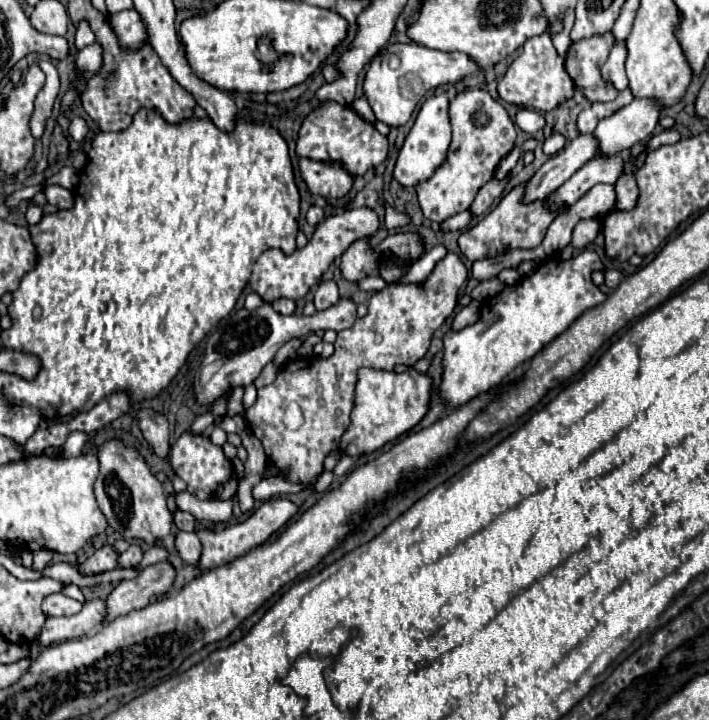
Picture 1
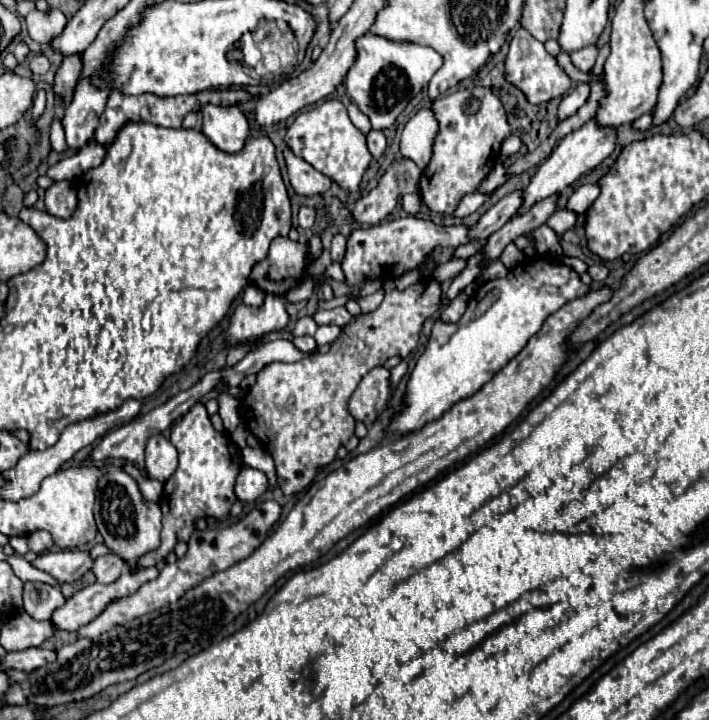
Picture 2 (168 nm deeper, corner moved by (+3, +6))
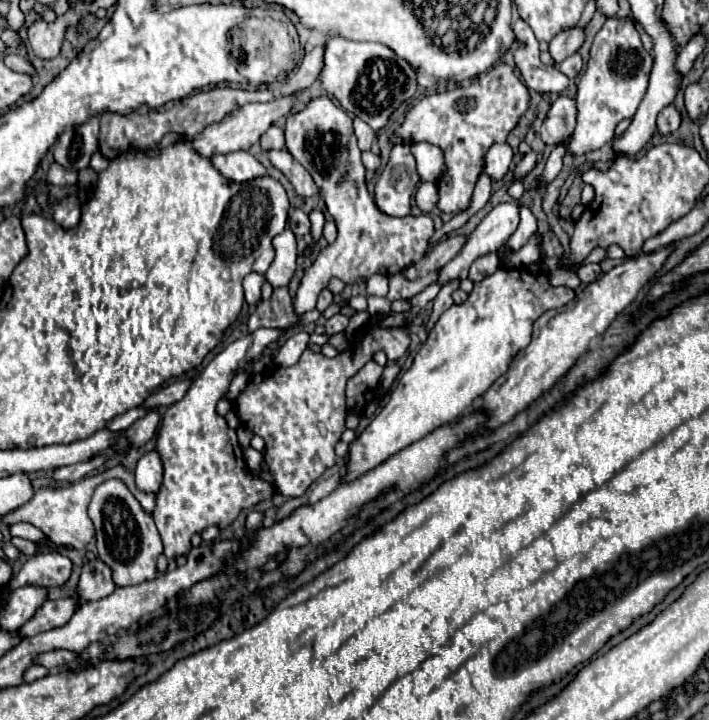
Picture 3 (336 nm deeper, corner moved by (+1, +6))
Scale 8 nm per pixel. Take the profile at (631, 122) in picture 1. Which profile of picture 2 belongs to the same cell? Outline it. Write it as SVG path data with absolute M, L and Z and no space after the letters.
M590 120L580 130L570 132L564 140L558 142L558 146L554 148L550 158L540 164L540 168L532 176L530 184L522 190L522 210L518 210L516 216L530 210L530 206L534 206L536 202L562 192L566 186L570 186L574 180L578 180L584 172L596 168L602 160L606 160L614 152L614 148L616 148L616 130L608 128L608 126L600 128L596 124L596 120Z

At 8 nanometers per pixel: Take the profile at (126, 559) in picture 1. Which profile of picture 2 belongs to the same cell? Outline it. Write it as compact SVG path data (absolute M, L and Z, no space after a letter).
M106 554L106 556L96 558L94 566L92 566L96 582L100 582L100 584L116 582L120 578L122 570L124 570L124 562L114 554Z

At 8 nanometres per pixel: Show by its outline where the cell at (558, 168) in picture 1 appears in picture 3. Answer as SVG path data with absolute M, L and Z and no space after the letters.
M452 236L452 238L438 242L432 250L428 250L428 254L420 262L416 262L416 266L408 266L408 270L404 270L404 276L414 280L420 276L426 276L434 268L446 266L464 248L466 240L468 236Z

